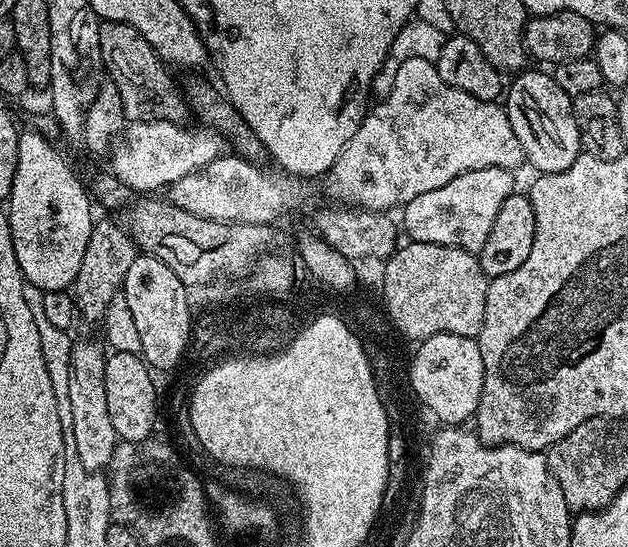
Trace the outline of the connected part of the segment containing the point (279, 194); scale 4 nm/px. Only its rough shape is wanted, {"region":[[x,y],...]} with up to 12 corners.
{"region":[[224,156],[166,187],[177,208],[269,226],[302,178]]}

